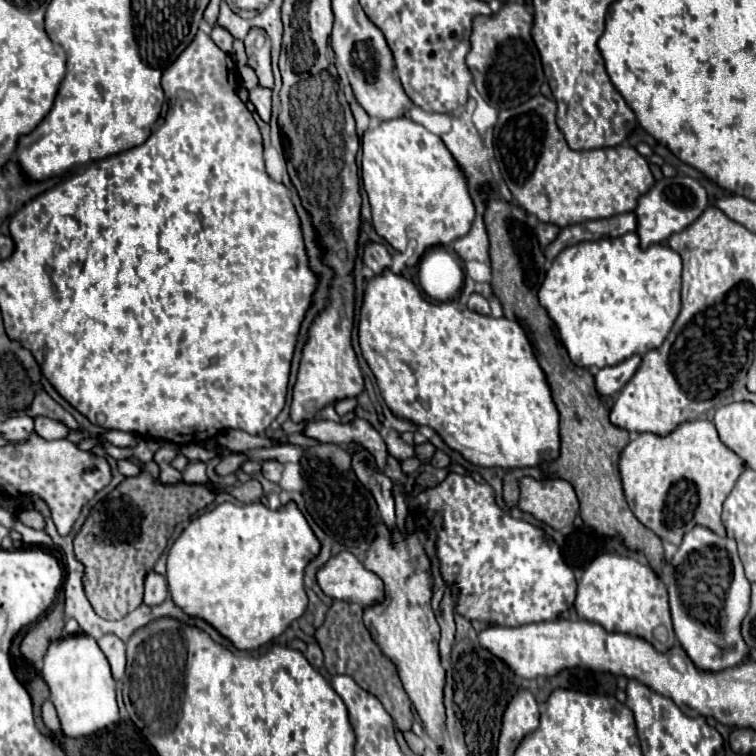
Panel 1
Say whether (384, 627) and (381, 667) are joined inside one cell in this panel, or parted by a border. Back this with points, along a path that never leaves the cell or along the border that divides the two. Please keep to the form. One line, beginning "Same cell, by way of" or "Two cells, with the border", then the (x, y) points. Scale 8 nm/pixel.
Two cells, with the border (364, 607), (363, 622), (371, 633), (373, 640), (383, 651), (383, 654), (395, 665), (397, 674), (403, 683), (403, 688), (408, 697)

